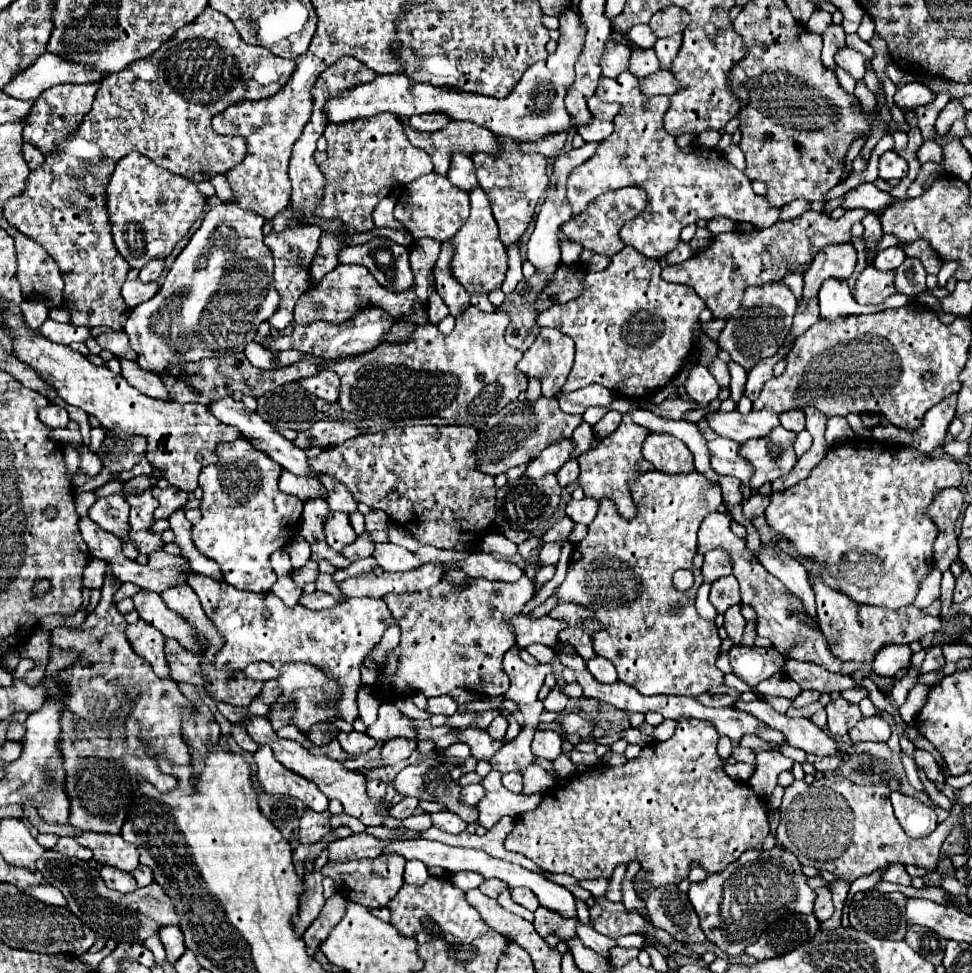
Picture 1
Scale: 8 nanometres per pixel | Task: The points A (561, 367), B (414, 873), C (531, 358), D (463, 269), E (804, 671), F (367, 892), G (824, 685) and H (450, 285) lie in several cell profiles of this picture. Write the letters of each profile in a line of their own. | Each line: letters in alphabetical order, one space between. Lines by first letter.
A C
B
D
E G
F
H

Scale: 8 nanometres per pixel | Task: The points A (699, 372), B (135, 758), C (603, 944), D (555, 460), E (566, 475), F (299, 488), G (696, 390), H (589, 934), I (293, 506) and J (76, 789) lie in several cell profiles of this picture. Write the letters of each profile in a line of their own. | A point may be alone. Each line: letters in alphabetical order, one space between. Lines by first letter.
A G
B J
C H
D
E
F
I

